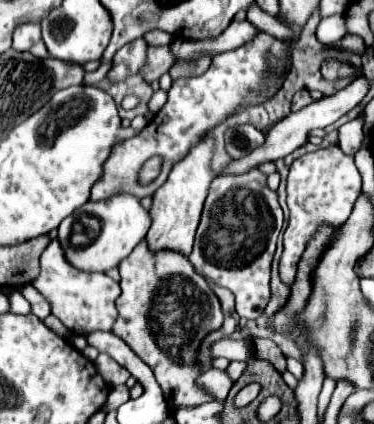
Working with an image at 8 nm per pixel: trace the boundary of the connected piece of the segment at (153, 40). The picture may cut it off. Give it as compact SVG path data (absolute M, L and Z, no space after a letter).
M149 30L143 38L145 38L145 42L147 42L149 46L165 46L165 44L169 44L169 42L173 40L173 36L169 36L169 34L163 32L163 30Z

